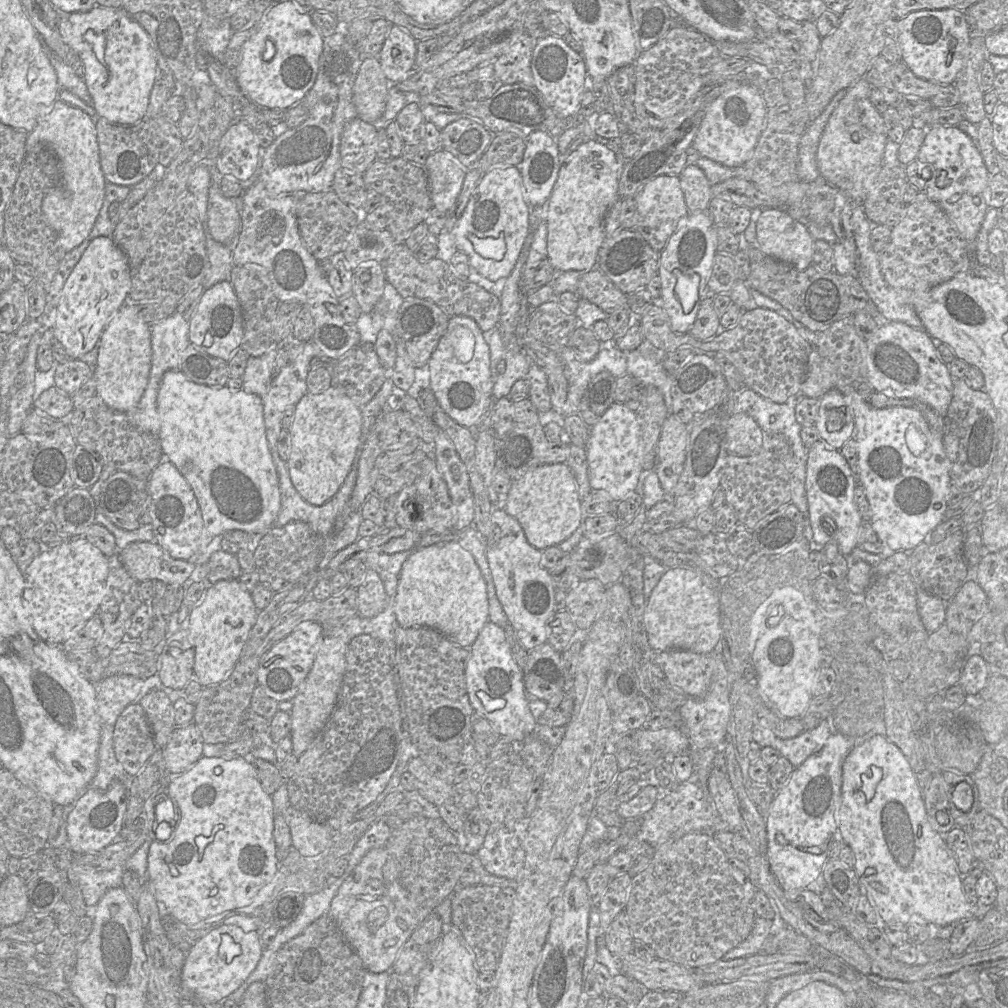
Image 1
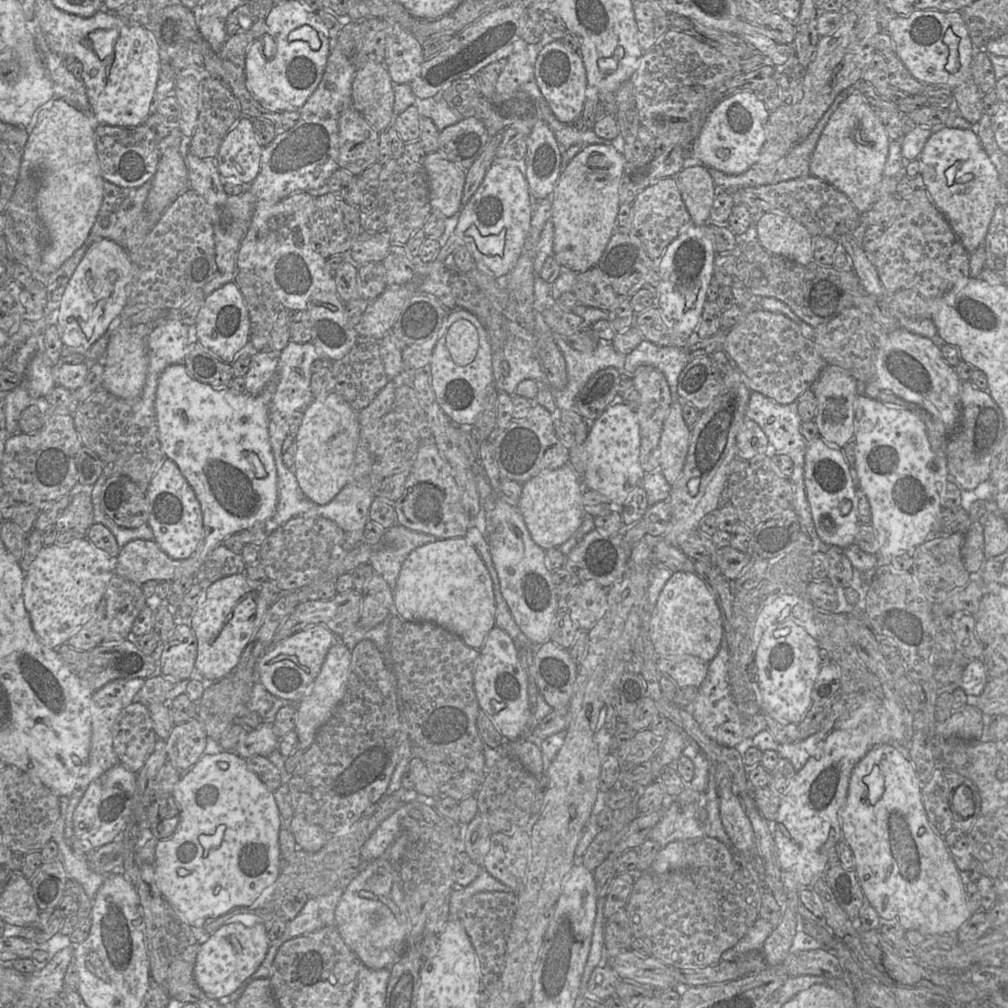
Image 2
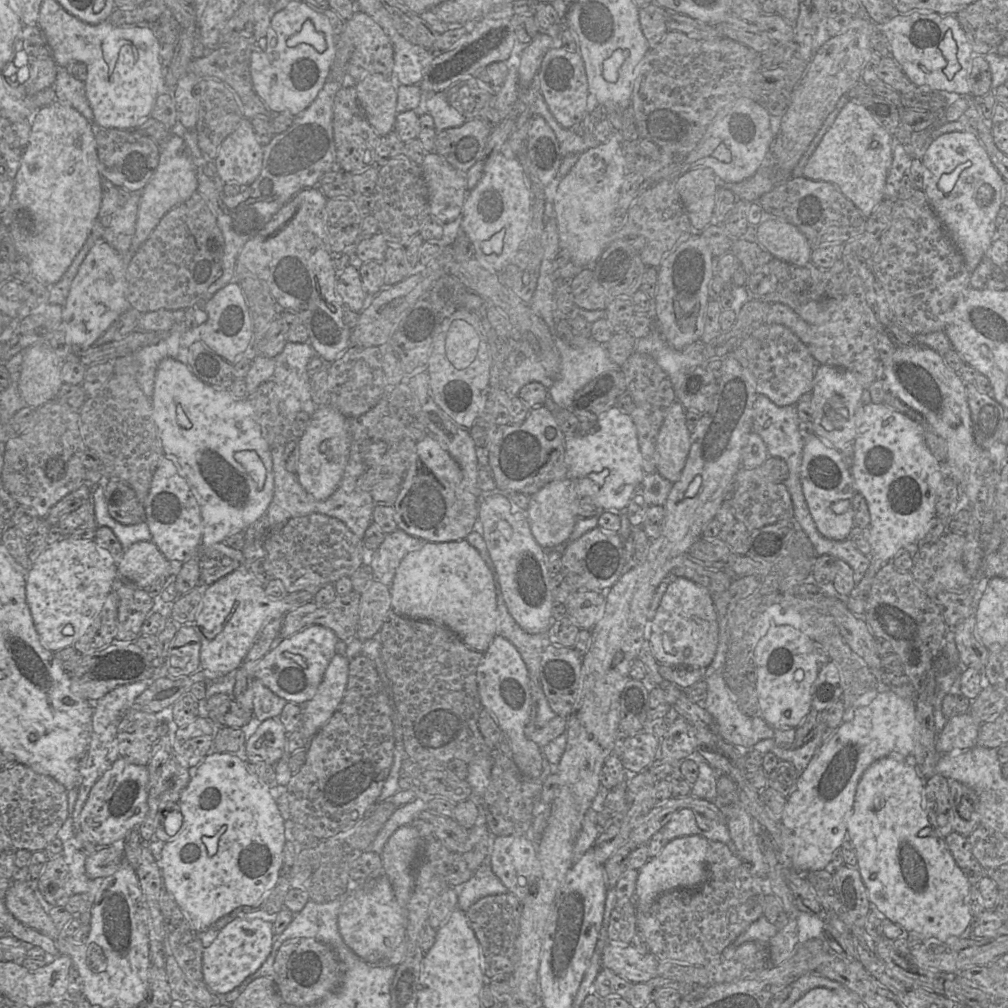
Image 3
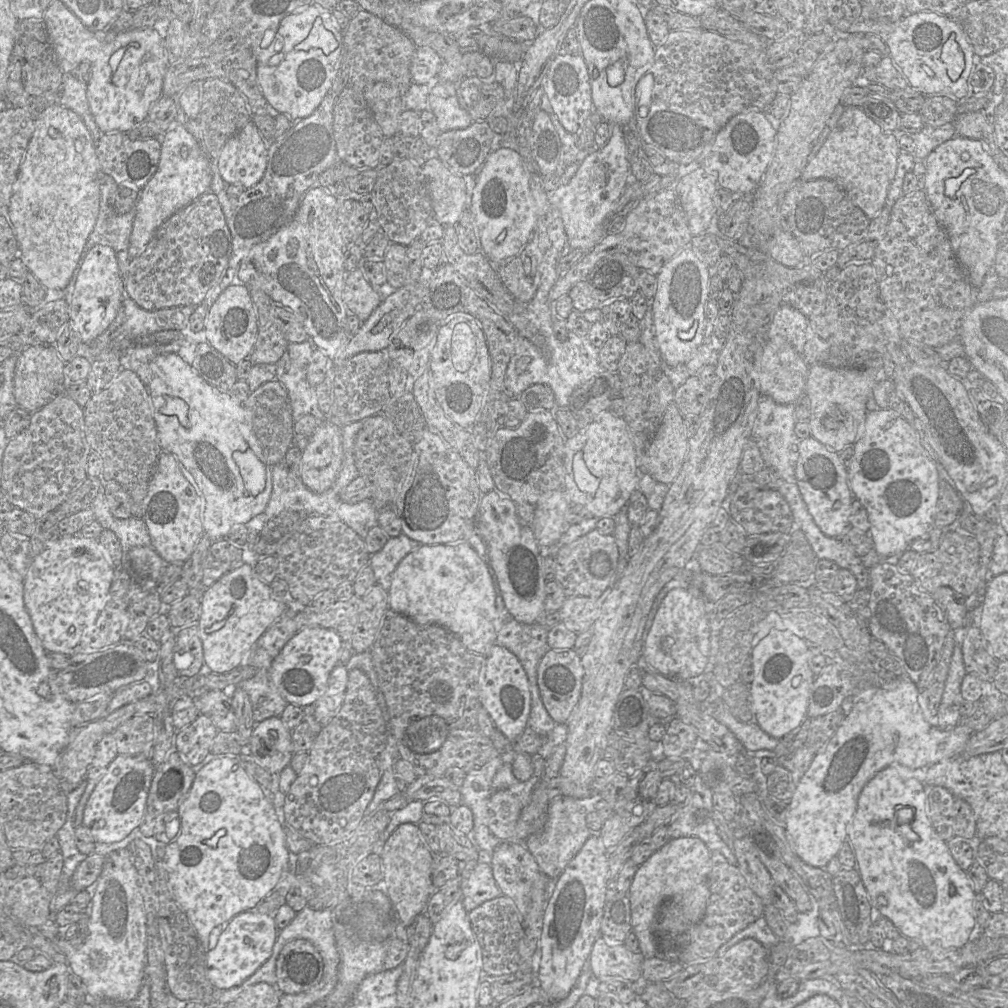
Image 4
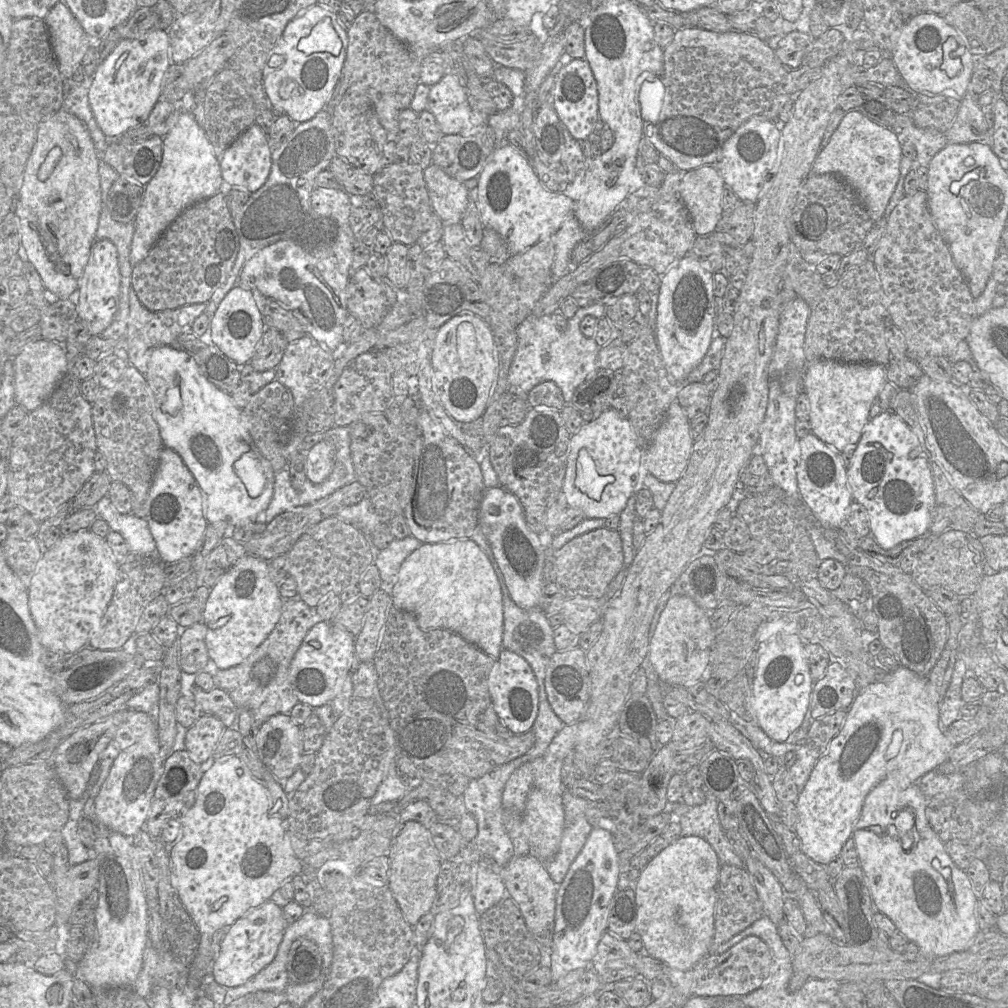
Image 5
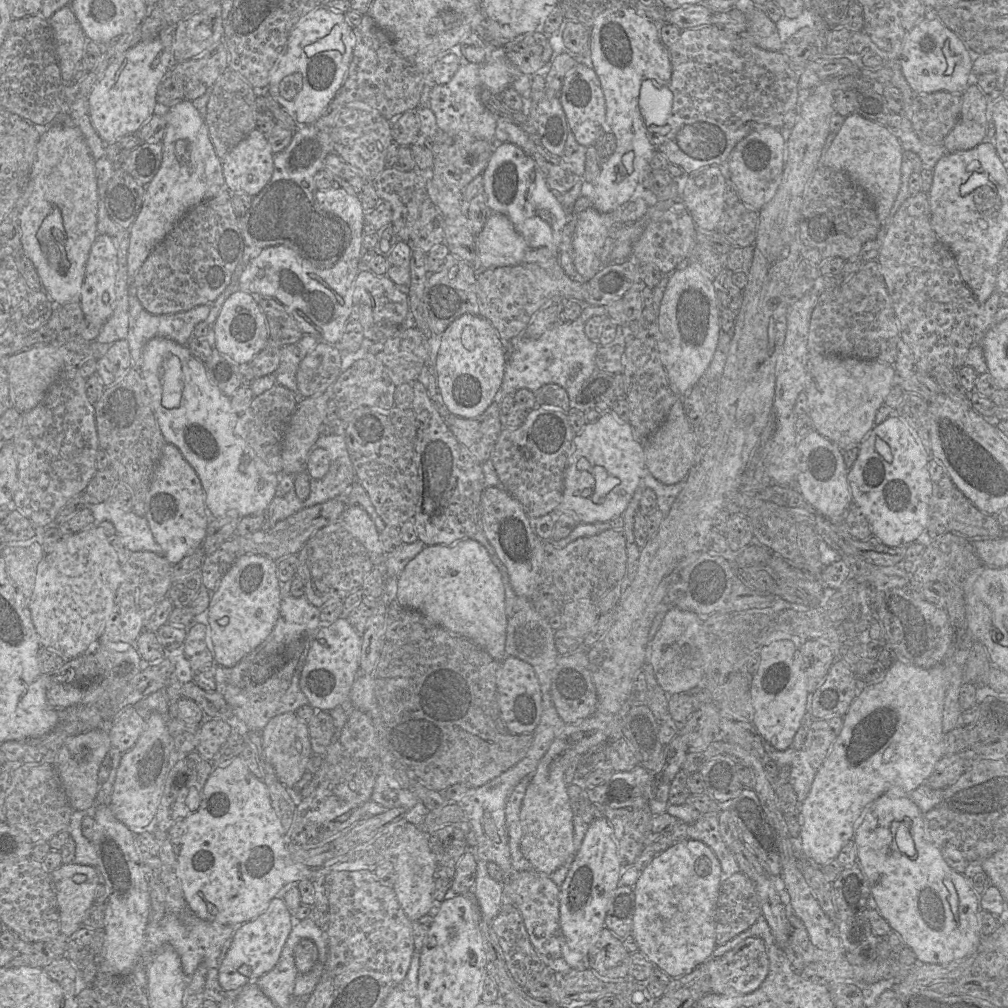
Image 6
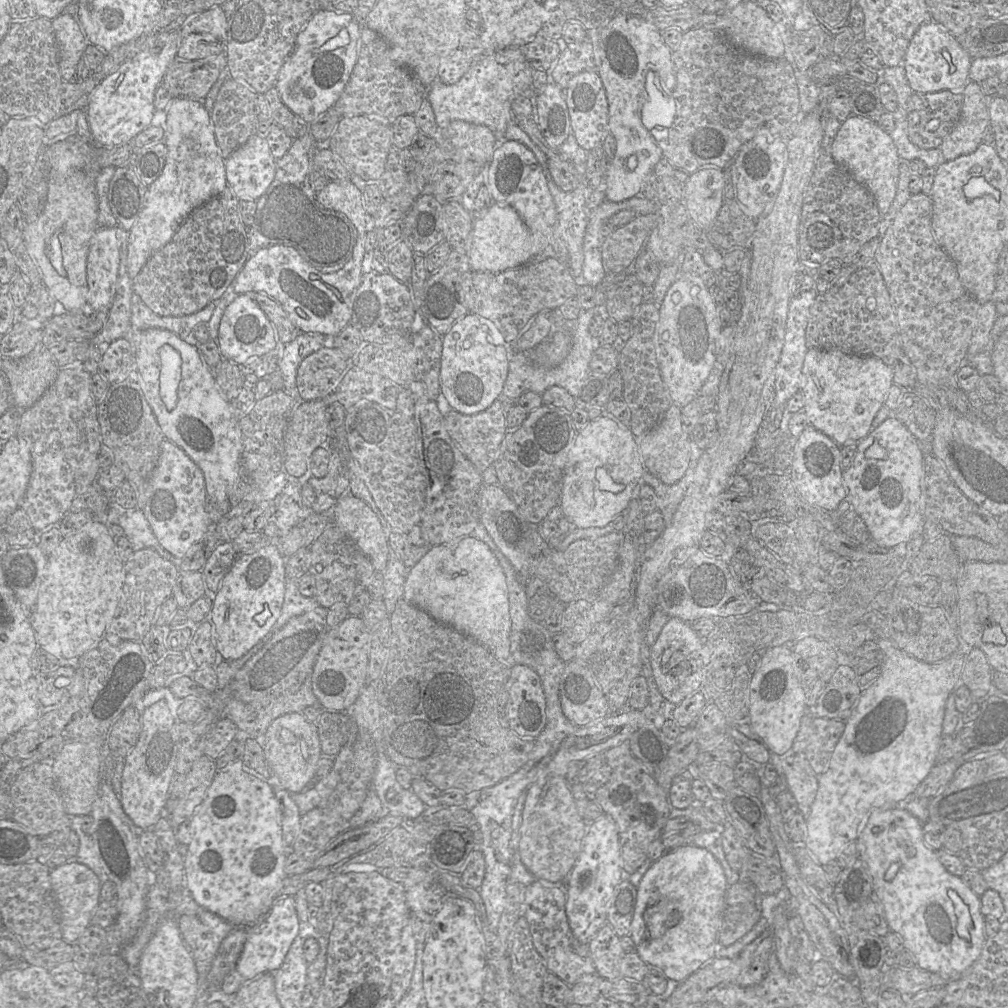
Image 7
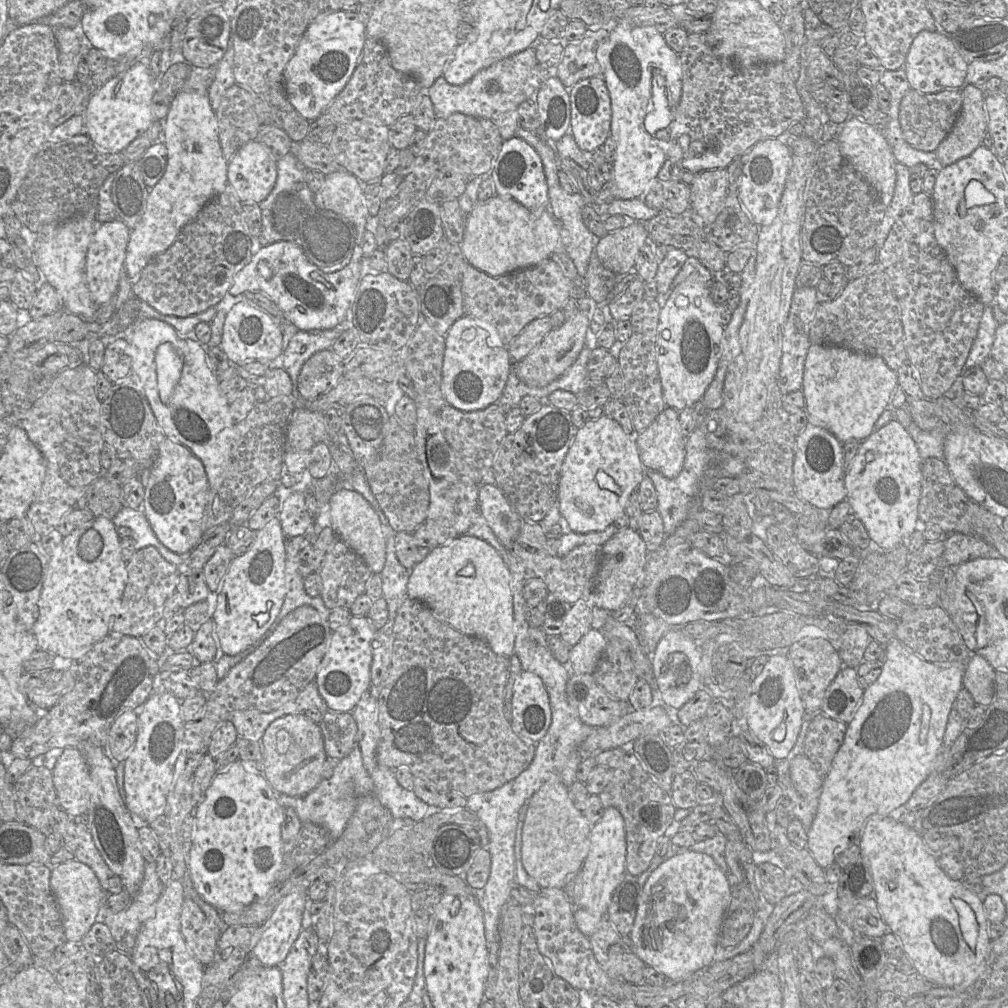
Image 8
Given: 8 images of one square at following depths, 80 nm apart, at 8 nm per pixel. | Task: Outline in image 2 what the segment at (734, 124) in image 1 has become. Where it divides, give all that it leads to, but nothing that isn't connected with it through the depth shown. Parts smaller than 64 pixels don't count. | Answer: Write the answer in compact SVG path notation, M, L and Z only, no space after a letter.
M741 91L718 102L706 117L698 136L691 144L691 156L706 168L728 175L738 175L753 166L766 139L769 118L759 94Z

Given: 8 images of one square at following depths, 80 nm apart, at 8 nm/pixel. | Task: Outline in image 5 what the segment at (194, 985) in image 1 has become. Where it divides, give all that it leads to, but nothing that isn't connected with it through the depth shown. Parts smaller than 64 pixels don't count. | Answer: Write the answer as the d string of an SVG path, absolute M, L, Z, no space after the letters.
M272 901L265 902L237 919L226 930L219 945L219 954L212 964L211 973L215 981L221 986L232 988L258 974L275 958L287 926L282 907Z

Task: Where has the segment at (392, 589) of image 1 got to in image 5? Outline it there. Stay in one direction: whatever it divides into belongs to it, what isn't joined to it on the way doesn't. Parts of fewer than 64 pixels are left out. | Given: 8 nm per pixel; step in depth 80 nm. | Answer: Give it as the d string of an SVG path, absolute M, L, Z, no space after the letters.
M414 536L394 539L387 548L376 552L374 564L378 567L383 584L392 586L405 559L422 542Z

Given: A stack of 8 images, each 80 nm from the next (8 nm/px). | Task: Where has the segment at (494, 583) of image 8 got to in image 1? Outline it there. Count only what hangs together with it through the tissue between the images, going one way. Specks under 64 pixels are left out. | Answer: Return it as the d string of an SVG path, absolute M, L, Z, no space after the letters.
M456 539L442 541L425 547L415 547L402 565L393 608L396 622L402 627L425 626L433 628L451 642L471 647L483 626L490 621L486 582L473 555Z

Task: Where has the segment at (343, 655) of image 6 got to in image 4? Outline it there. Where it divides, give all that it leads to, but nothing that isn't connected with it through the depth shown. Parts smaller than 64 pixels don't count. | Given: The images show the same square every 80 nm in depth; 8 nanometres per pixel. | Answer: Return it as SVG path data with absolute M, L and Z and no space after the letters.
M307 626L298 631L272 661L270 679L285 700L300 707L315 704L324 693L333 668L340 663L343 640L332 629Z

